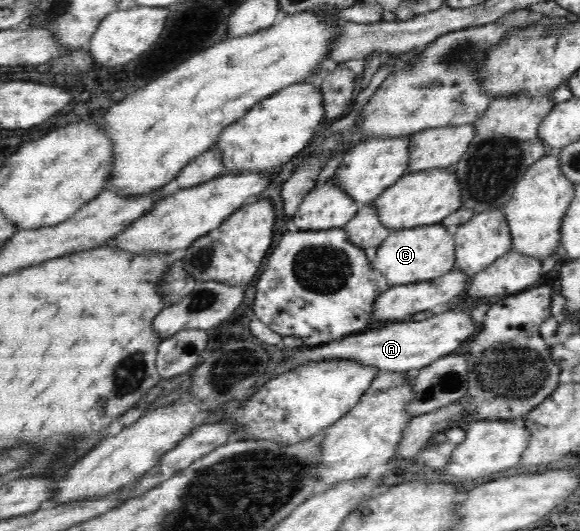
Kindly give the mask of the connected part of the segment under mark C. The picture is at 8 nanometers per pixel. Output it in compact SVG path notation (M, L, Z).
M441 223L414 227L405 230L392 230L377 248L372 263L382 272L391 286L406 285L420 281L432 281L450 273L455 265L455 234L450 233Z

